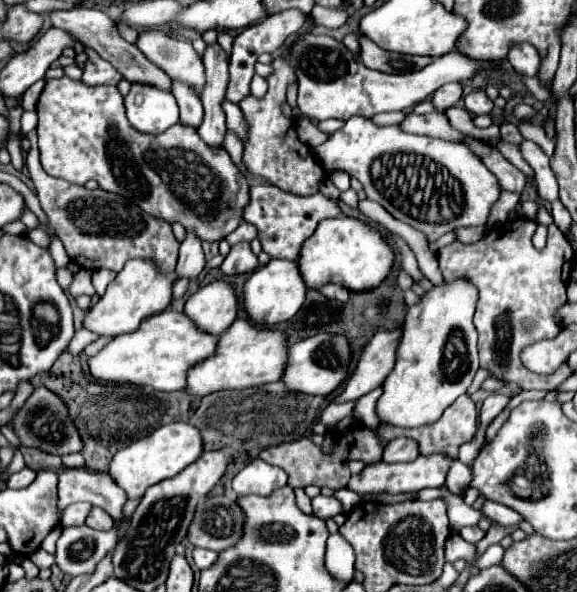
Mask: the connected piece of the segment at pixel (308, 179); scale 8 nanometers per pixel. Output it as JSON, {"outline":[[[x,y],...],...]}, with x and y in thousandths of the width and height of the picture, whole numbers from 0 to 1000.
{"outline":[[[480,96],[470,110],[473,123],[459,130],[466,144],[463,160],[456,167],[442,167],[432,160],[414,174],[428,211],[428,235],[421,242],[421,275],[432,292],[438,292],[442,299],[456,299],[466,313],[477,313],[487,323],[501,323],[522,333],[546,329],[553,326],[553,313],[563,302],[563,285],[546,272],[539,252],[518,238],[511,211],[487,191],[487,174],[494,174],[497,144],[511,137],[511,120],[487,96]]]}

